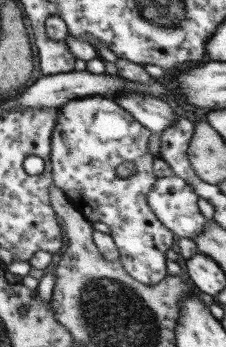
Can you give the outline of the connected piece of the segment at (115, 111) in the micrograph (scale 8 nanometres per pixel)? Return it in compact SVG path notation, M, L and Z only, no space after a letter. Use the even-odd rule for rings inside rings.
M92 95L82 98L79 101L71 101L68 107L61 108L59 112L59 117L57 123L54 125L54 133L51 136L51 155L50 155L50 169L54 174L54 184L55 187L58 187L63 195L68 199L68 201L74 206L74 208L83 214L83 217L90 223L99 221L99 223L105 223L109 227L109 235L112 237L112 240L115 243L117 251L119 251L119 261L123 266L123 269L127 272L127 275L130 275L135 281L143 285L153 285L158 281L161 281L166 274L166 258L165 252L171 248L173 241L173 234L169 229L167 229L156 217L153 215L153 212L149 209L149 206L146 202L146 193L151 189L151 185L154 184L154 181L157 179L155 174L152 172L152 161L154 157L148 152L147 142L149 136L151 135L150 131L143 127L138 121L135 121L133 117L125 110L119 108L114 101L107 99L103 96ZM125 161L131 161L135 163L136 170L128 178L119 178L115 175L115 167L125 163Z

